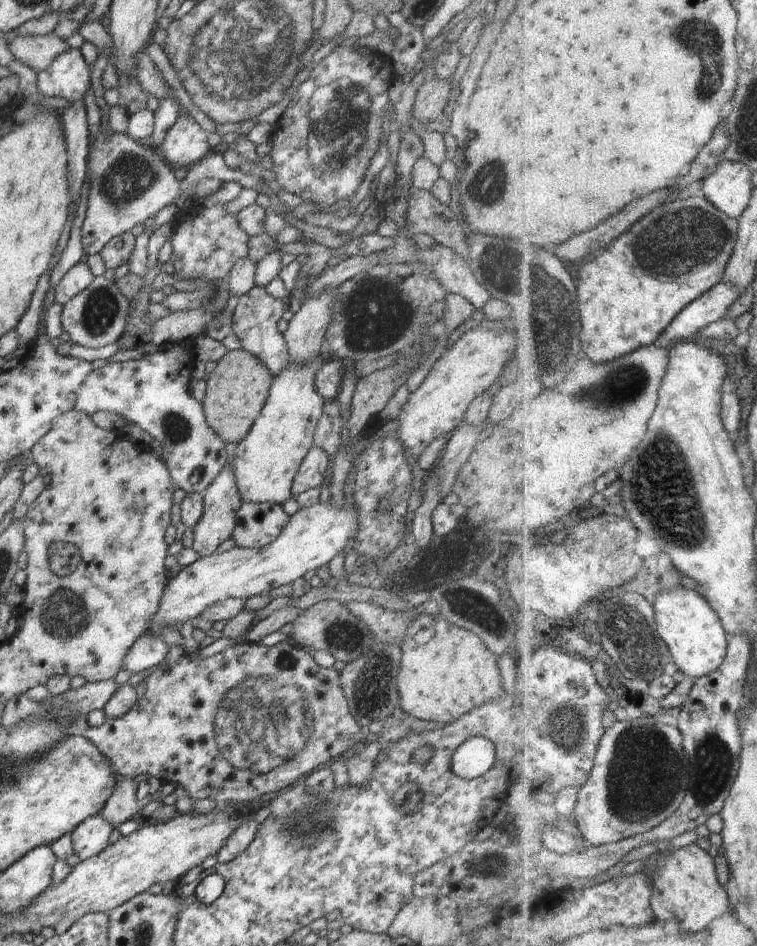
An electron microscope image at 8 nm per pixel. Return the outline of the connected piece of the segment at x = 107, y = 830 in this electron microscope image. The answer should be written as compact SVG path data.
M100 813L85 820L70 833L74 854L82 861L96 856L109 845L112 830L112 824L104 820Z

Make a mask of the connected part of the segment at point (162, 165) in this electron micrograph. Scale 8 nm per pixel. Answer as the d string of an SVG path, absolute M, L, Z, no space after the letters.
M101 128L95 139L89 142L86 158L88 205L80 236L88 255L99 254L111 238L130 231L136 224L144 224L162 208L176 204L182 196L181 180L176 178L175 170L160 152L141 146L128 134L104 132Z

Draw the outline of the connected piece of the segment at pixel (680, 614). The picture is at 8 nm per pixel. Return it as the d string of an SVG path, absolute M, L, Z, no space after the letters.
M685 586L676 592L660 593L655 610L659 634L671 648L675 664L681 671L699 679L722 668L730 650L729 632L702 592Z

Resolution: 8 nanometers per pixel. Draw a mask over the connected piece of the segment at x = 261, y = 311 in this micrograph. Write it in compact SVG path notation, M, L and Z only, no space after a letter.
M252 287L250 292L238 295L238 304L232 315L232 333L240 340L241 348L256 356L276 378L289 363L288 347L283 334L278 331L276 324L282 314L288 309L287 302L272 298L265 288Z

